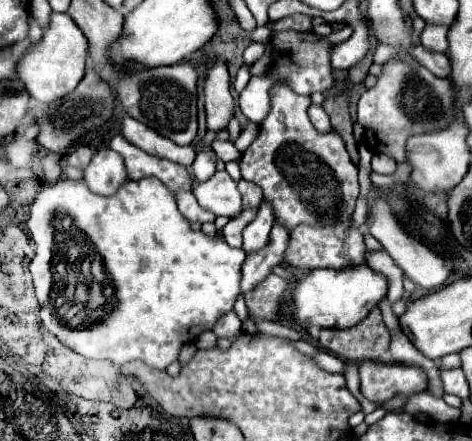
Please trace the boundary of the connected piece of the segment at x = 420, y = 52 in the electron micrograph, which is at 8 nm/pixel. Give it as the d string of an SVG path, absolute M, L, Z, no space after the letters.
M416 45L416 47L410 47L410 49L412 49L410 51L412 57L416 57L436 77L448 77L448 73L450 73L450 61L448 61L448 57L444 53L430 51L424 45Z

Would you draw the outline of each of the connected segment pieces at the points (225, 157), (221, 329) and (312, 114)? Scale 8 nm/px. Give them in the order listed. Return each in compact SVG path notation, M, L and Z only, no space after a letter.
M214 140L212 143L212 149L217 157L220 157L225 163L235 161L240 156L240 152L230 140Z
M228 311L226 315L222 315L218 319L218 323L214 325L212 331L216 333L216 337L234 337L234 335L238 335L242 331L238 315L234 311Z
M310 105L308 109L308 117L312 121L312 125L318 129L318 131L330 131L330 119L326 115L326 111L320 107L320 105Z

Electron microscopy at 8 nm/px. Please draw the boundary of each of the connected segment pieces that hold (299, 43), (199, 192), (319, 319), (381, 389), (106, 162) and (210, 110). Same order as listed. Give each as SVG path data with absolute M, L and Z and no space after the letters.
M346 25L344 29L328 35L328 37L320 37L312 31L308 33L300 33L300 31L280 31L280 33L272 33L272 45L274 45L274 71L276 75L284 75L282 79L288 81L288 85L302 95L312 95L316 91L326 91L332 87L334 77L332 77L332 69L330 69L330 51L334 45L346 41L352 35L352 27Z
M216 171L208 181L194 187L198 205L212 211L216 217L236 217L242 211L236 181L226 171Z
M368 265L350 269L314 269L302 277L292 293L292 313L300 325L316 327L352 327L368 315L380 299L386 297L386 279L374 273Z
M360 363L360 391L370 401L388 401L394 395L414 395L426 389L428 377L420 367L402 363Z
M100 149L84 169L84 181L96 195L114 195L128 181L128 173L116 151Z
M216 59L212 67L208 67L208 75L204 81L204 97L208 129L226 129L228 121L234 115L234 99L230 95L228 69L222 59Z

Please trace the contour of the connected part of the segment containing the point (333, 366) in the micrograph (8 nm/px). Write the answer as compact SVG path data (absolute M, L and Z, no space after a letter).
M318 351L316 355L312 355L310 359L316 361L316 365L328 373L338 373L338 375L346 375L346 367L344 361L338 359L336 355L328 353L328 351Z

